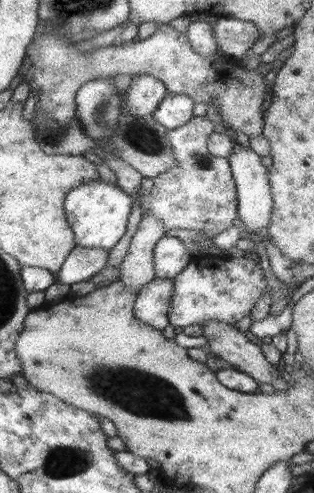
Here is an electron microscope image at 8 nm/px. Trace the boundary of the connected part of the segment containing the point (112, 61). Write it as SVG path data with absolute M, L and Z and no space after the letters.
M167 23L157 26L149 38L121 46L110 45L91 52L79 52L74 49L73 43L66 36L49 29L31 40L25 52L31 67L22 81L29 81L29 92L37 92L34 112L51 117L61 127L75 117L75 92L81 85L89 80L107 79L119 74L131 78L153 77L164 84L169 94L188 96L194 103L215 104L228 130L241 132L249 139L262 134L261 104L268 97L263 93L264 76L255 71L247 71L239 66L239 62L227 59L217 50L207 56L195 53L186 34L176 32Z

